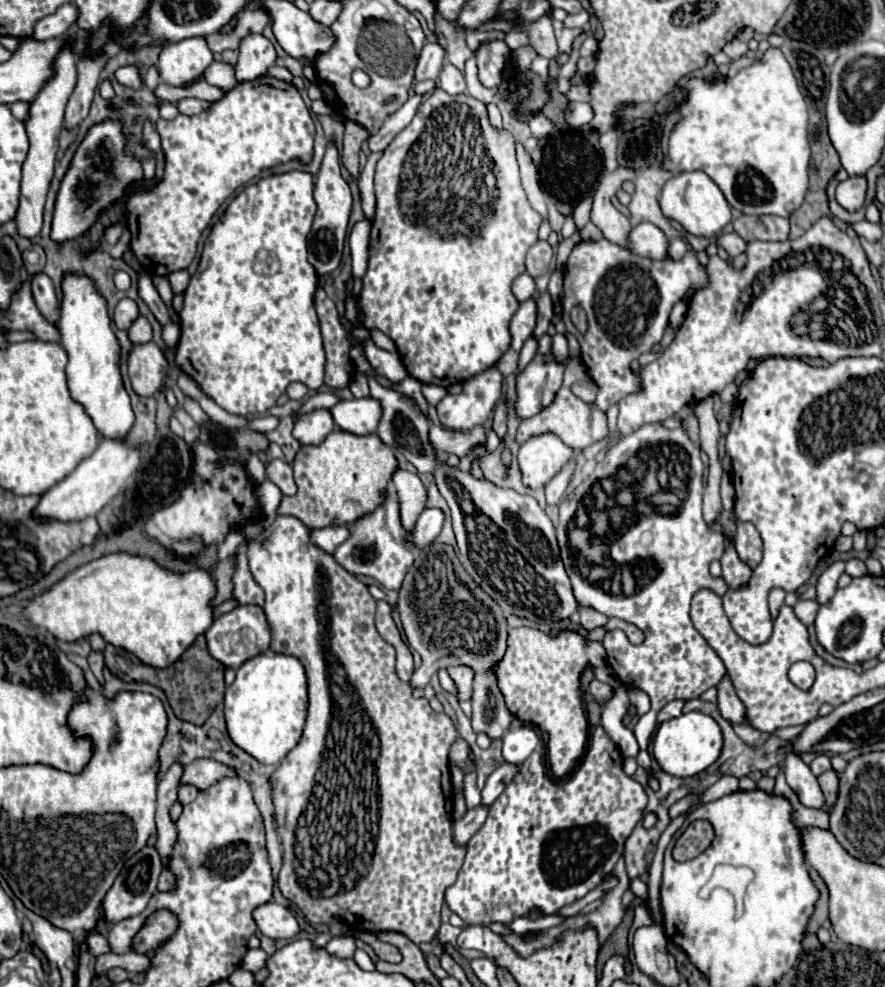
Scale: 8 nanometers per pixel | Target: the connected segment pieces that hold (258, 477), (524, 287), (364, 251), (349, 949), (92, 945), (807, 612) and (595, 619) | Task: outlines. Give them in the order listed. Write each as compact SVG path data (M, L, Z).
M251 454L249 456L249 460L253 460L253 464L247 464L247 472L249 472L249 476L251 476L251 480L255 482L255 484L259 484L259 482L263 482L263 476L265 476L265 466L263 464L259 464L259 458L257 458L257 454Z
M527 272L517 276L515 282L513 282L513 294L519 302L529 300L535 294L535 280L531 276L527 276Z
M363 218L361 222L357 222L351 230L349 236L349 248L351 248L351 258L353 258L353 294L361 292L361 278L367 270L367 256L369 256L369 230L371 230L371 222L369 218Z
M337 936L327 944L327 952L335 958L353 958L355 952L355 938Z
M87 934L87 942L89 942L89 950L91 950L91 954L95 954L95 956L101 956L101 954L109 952L107 938L101 940L99 934Z
M801 600L793 606L795 616L803 622L803 624L813 624L815 620L815 608L819 608L819 604L815 600Z
M581 608L579 614L581 614L581 626L587 628L587 630L593 630L597 626L605 626L607 620L609 620L605 614L601 614L597 610L591 610L591 608Z

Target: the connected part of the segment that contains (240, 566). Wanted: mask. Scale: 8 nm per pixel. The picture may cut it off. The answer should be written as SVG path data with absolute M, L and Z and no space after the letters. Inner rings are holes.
M241 542L233 554L235 558L235 574L233 574L233 594L231 598L237 600L241 606L243 604L255 604L261 606L265 604L265 596L251 576L249 564L247 564L247 542Z

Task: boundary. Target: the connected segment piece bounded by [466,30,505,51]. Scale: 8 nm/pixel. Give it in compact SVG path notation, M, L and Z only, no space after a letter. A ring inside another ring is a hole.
M501 31L490 32L467 32L466 44L472 50L475 51L479 43L490 42L491 40L505 40L505 34Z

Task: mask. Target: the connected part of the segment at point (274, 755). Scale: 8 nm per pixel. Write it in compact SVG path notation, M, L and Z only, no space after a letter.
M259 654L247 660L233 680L233 684L225 690L225 720L231 740L251 754L261 764L279 764L291 748L297 746L307 716L307 680L303 664L295 656L287 654Z

